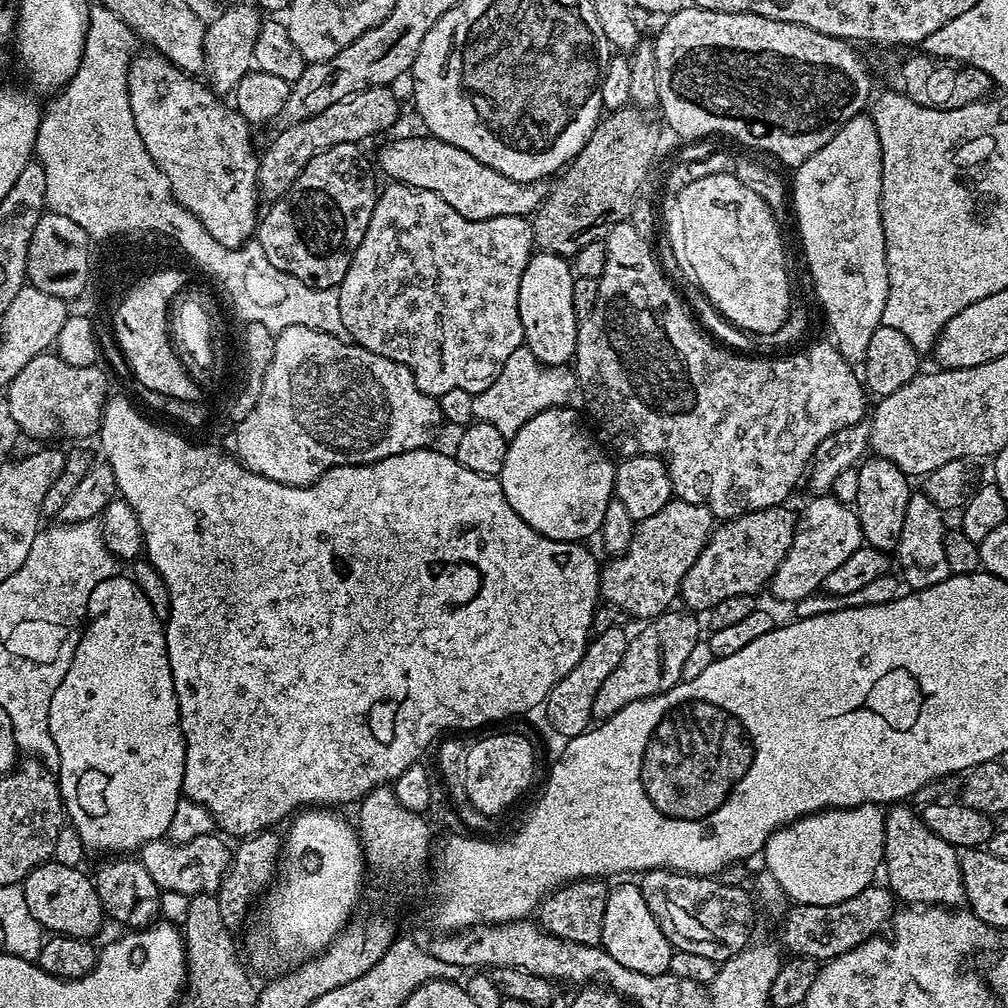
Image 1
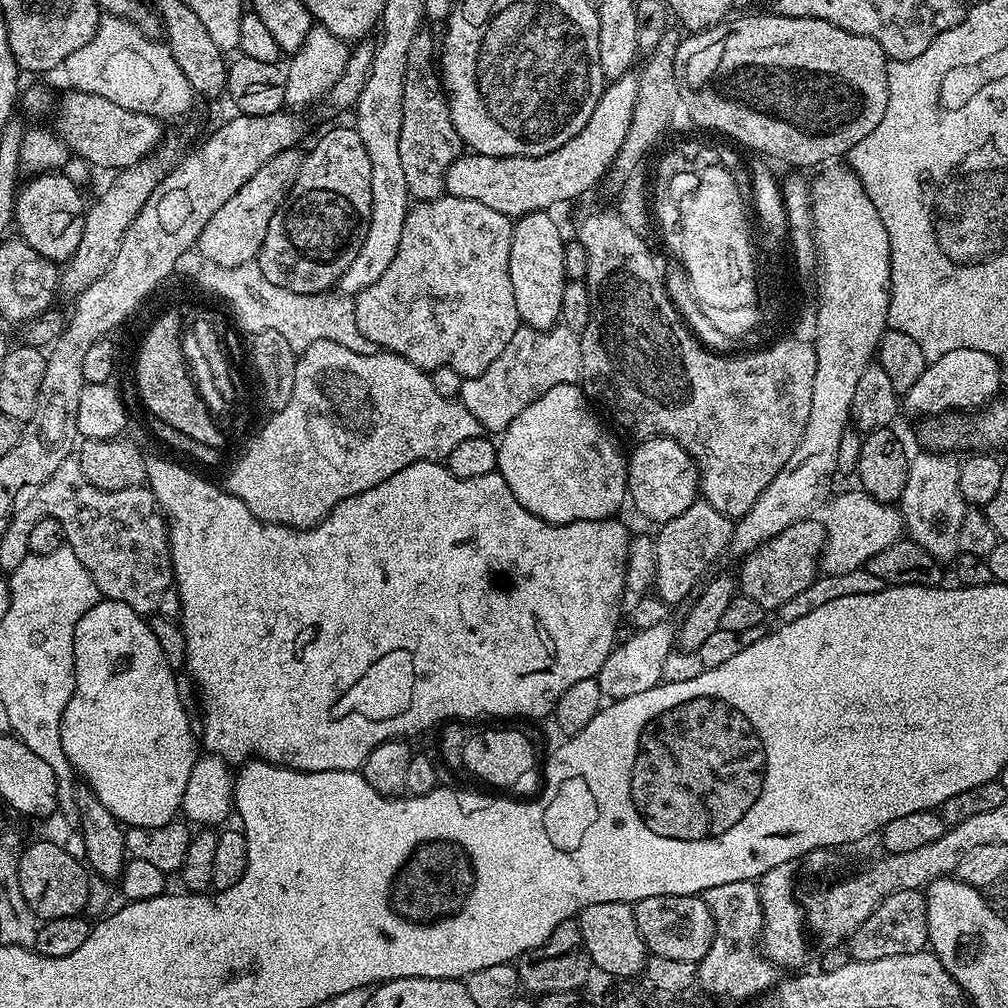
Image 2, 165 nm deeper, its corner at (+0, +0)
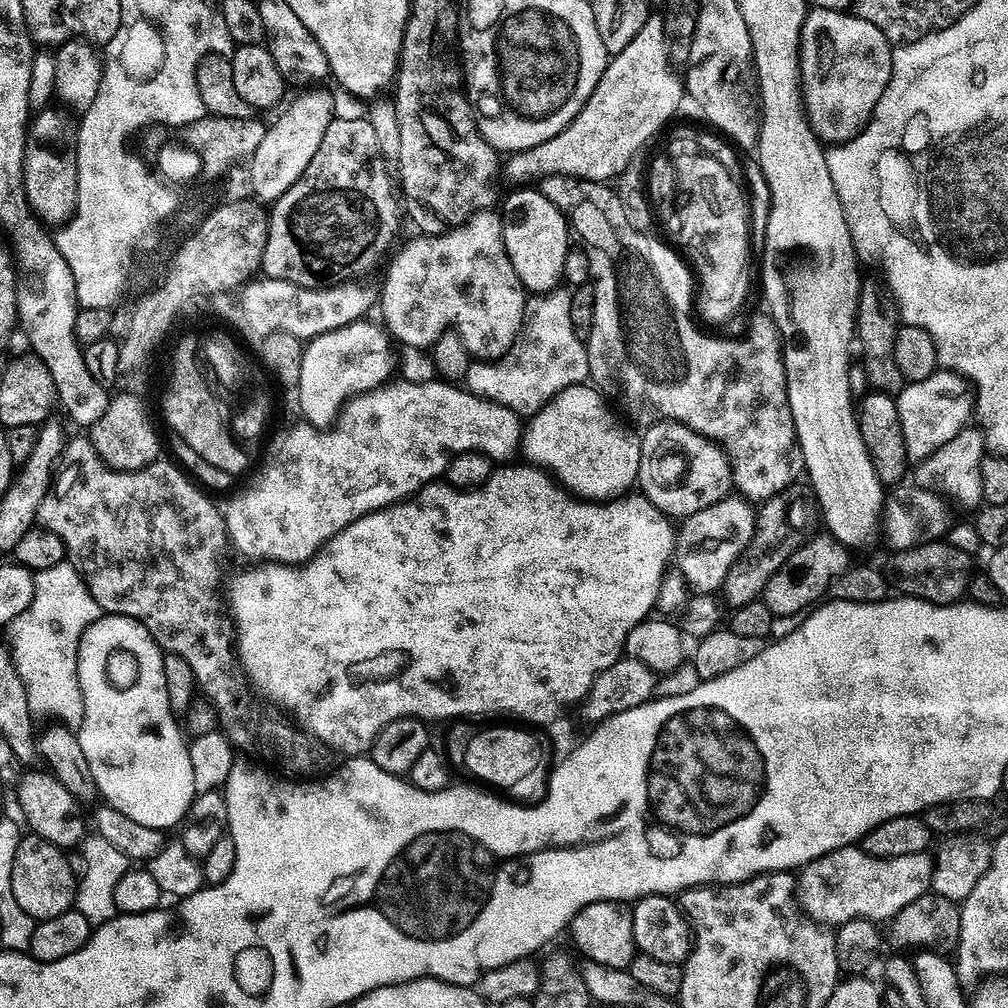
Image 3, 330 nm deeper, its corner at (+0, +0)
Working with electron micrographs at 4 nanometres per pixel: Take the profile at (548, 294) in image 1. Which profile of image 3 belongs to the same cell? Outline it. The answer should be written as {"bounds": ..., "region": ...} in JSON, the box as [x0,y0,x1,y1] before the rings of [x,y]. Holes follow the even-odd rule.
{"bounds":[502,186,570,293],"region":[[[520,186],[504,200],[502,223],[504,226],[504,245],[514,266],[514,274],[524,284],[529,293],[551,292],[561,283],[564,275],[566,254],[570,250],[570,229],[568,219],[535,187]]]}

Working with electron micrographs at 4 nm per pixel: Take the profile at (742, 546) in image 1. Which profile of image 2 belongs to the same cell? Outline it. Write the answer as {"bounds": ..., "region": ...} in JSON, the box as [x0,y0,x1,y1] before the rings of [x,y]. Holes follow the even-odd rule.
{"bounds":[738,518,828,610],"region":[[[820,518],[794,522],[794,526],[786,526],[777,536],[771,536],[764,544],[760,544],[744,557],[739,565],[738,588],[741,593],[765,610],[778,610],[782,602],[794,598],[801,590],[806,590],[810,582],[814,582],[820,568],[820,556],[824,553],[824,539],[828,537],[825,521]]]}

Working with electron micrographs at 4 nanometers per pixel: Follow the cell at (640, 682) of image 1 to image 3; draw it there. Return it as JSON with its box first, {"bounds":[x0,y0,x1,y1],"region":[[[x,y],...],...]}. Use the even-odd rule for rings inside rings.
{"bounds":[722,482,816,610],"region":[[[793,482],[789,488],[759,505],[754,534],[746,550],[736,559],[724,579],[722,598],[726,604],[728,602],[729,609],[735,610],[761,599],[766,582],[774,578],[774,574],[790,558],[790,554],[802,547],[806,537],[813,531],[812,512],[816,508],[816,496],[801,484]]]}

